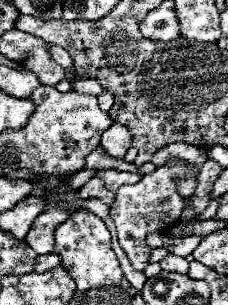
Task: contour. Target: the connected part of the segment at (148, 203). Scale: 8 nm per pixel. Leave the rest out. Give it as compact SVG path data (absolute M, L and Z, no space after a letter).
M170 160L166 166L160 166L152 174L146 174L138 184L122 186L116 192L116 200L110 208L110 216L118 228L120 246L124 248L124 252L128 254L128 258L136 270L144 270L148 266L150 248L146 244L146 234L162 232L164 228L168 228L180 220L184 200L178 196L176 182L178 182L180 174L184 172L184 168L186 166L182 162Z

